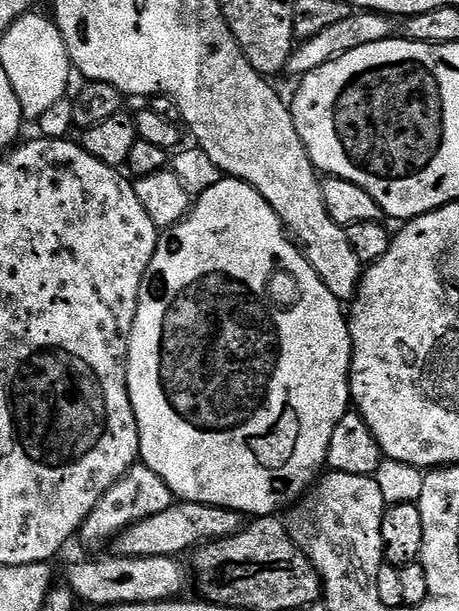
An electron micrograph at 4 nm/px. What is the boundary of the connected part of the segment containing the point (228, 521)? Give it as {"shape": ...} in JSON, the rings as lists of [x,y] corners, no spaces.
{"shape":[[[177,500],[166,511],[158,515],[150,515],[130,527],[126,527],[114,539],[115,556],[117,557],[175,557],[180,553],[195,550],[210,541],[221,541],[234,535],[242,528],[241,514],[235,509],[203,505],[193,501]]]}

